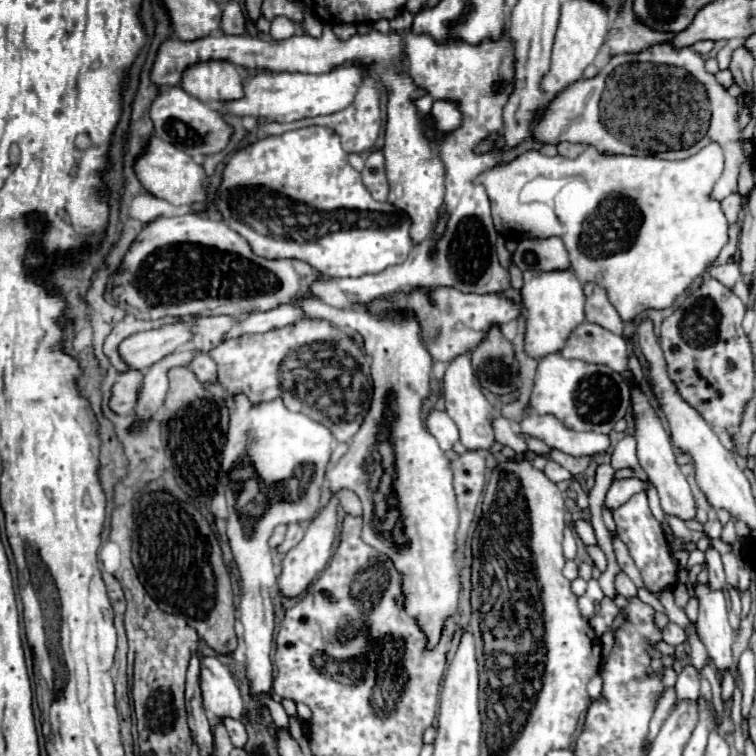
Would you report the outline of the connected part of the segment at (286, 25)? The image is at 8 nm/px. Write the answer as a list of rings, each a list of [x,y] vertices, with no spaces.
[[[278,16],[272,20],[272,28],[270,28],[270,36],[274,40],[284,40],[284,38],[290,38],[294,36],[296,32],[296,26],[290,18],[284,18],[284,16]]]

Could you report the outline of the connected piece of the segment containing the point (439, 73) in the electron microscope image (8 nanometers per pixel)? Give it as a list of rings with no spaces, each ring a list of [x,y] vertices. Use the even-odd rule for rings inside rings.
[[[402,10],[394,20],[390,20],[390,26],[404,38],[408,74],[414,86],[418,90],[424,90],[424,96],[414,98],[416,114],[424,122],[424,136],[432,142],[434,150],[440,154],[446,166],[446,196],[440,208],[440,216],[448,216],[446,230],[442,236],[430,236],[428,240],[414,246],[402,266],[386,268],[382,274],[368,274],[362,278],[322,278],[314,282],[312,294],[318,300],[340,310],[362,310],[362,306],[372,302],[374,298],[414,286],[452,286],[456,290],[472,294],[502,294],[510,288],[508,270],[500,266],[496,256],[498,232],[490,218],[490,200],[484,186],[474,184],[474,178],[480,172],[496,166],[502,154],[474,154],[474,146],[488,134],[504,130],[502,110],[510,94],[514,92],[516,78],[514,42],[506,36],[506,30],[498,40],[486,38],[478,44],[468,44],[460,38],[438,42],[432,34],[414,34],[412,20],[412,14],[408,10]],[[438,100],[450,100],[458,106],[458,110],[462,112],[460,128],[444,134],[432,126],[430,110],[432,104]]]

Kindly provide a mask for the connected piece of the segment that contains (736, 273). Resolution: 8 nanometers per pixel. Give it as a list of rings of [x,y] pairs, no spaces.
[[[732,264],[732,266],[712,266],[710,268],[710,276],[716,278],[718,282],[722,282],[726,288],[734,288],[736,280],[740,278],[740,270],[738,270],[738,264]]]

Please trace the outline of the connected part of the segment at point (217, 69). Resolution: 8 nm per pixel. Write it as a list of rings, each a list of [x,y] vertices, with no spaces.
[[[200,62],[186,70],[182,88],[202,102],[230,102],[244,96],[244,78],[230,62]]]

